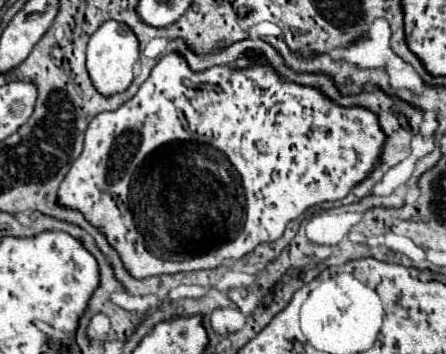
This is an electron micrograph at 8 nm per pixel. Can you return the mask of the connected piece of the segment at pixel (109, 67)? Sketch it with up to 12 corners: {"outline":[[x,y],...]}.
{"outline":[[103,23],[87,45],[87,71],[103,97],[133,81],[139,43],[127,25]]}

